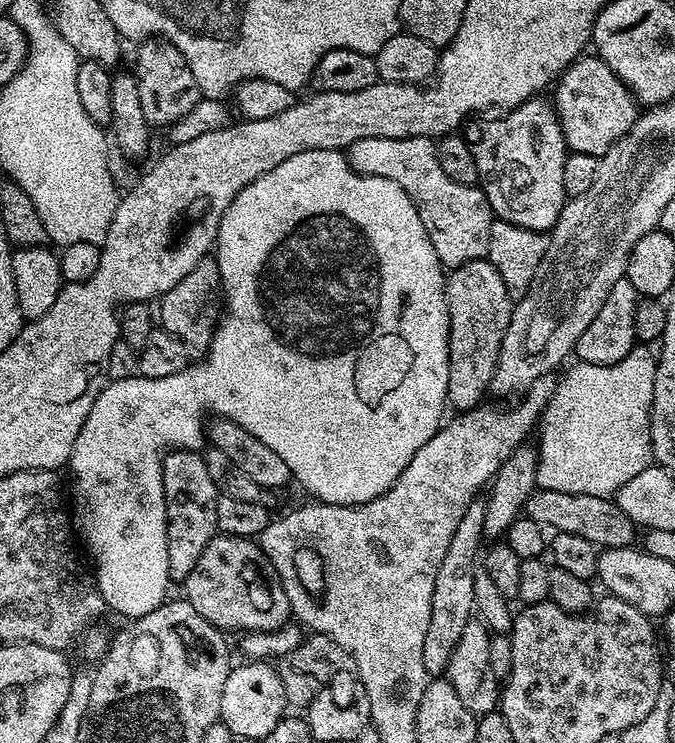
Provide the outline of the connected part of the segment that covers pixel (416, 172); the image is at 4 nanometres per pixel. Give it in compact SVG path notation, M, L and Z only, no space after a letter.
M429 137L362 138L347 149L346 155L348 163L357 172L364 172L368 176L377 176L378 178L390 178L390 182L398 182L398 186L402 186L402 190L406 190L406 194L412 199L418 210L418 218L422 218L422 226L426 226L426 234L430 234L430 242L434 242L434 254L438 254L445 269L455 270L466 262L482 260L487 257L494 213L484 189L462 182L454 182L454 178L442 174L442 166L438 166L436 145Z

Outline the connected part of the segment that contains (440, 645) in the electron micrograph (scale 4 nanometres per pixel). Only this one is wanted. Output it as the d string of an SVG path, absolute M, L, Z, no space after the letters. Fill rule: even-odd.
M482 498L472 500L470 506L458 522L450 547L442 560L438 574L435 575L434 595L431 598L431 618L427 627L423 647L423 665L430 674L443 673L447 667L453 648L461 637L475 609L474 582L478 572L480 542L484 540L485 508L487 501ZM476 566L476 570L474 570Z

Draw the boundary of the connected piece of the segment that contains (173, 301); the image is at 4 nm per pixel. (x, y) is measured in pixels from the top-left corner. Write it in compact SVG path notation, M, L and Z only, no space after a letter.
M215 255L203 256L198 266L194 266L178 286L171 288L159 304L158 320L164 329L177 336L193 353L207 353L222 315L222 285Z

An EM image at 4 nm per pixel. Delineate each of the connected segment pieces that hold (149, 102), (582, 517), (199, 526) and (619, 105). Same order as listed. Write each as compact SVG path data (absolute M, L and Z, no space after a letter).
M149 38L139 45L134 75L138 82L138 99L142 102L142 114L153 128L167 129L193 110L202 99L202 93L186 58L173 44L163 38Z
M540 488L524 504L523 515L543 524L553 533L579 534L590 543L605 548L626 548L633 543L634 523L616 504L615 499L594 494L566 494L558 490Z
M173 450L164 458L162 486L168 515L168 579L173 585L183 585L184 579L198 566L202 550L218 535L216 498L218 485L210 478L206 462L199 451Z
M585 54L575 60L555 81L555 88L556 117L564 135L564 143L572 152L597 158L604 156L636 125L638 105L632 93L599 55Z

